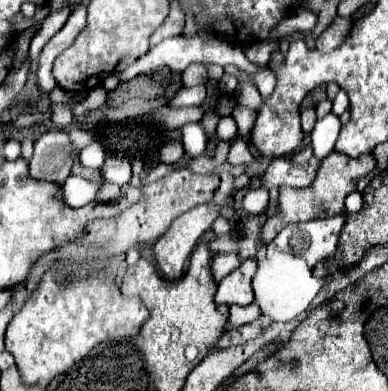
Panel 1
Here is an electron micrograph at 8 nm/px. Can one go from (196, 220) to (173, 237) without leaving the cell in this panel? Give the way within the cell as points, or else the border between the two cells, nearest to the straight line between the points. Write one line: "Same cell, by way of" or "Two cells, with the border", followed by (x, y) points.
Same cell, by way of (181, 239)

